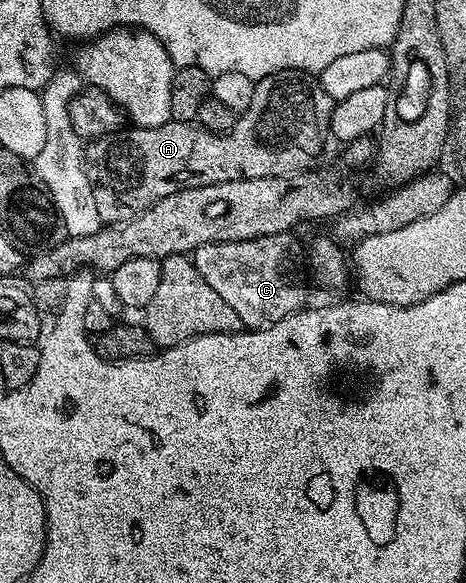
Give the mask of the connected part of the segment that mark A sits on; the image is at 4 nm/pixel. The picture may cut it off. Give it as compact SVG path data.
M285 69L261 78L255 84L252 103L248 103L245 113L237 114L228 136L213 133L194 121L171 119L160 127L126 127L109 137L95 137L85 146L84 164L92 195L96 199L96 211L100 211L102 222L115 225L140 216L145 209L176 191L240 179L289 177L291 173L313 170L319 164L318 156L321 155L326 141L328 142L330 116L335 104L328 91L324 91L321 80L300 69Z

